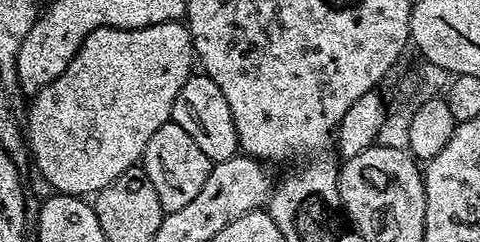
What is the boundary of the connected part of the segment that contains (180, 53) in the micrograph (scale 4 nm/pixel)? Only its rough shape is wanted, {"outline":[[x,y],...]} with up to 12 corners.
{"outline":[[97,28],[27,108],[35,168],[92,197],[195,72],[189,29]]}

